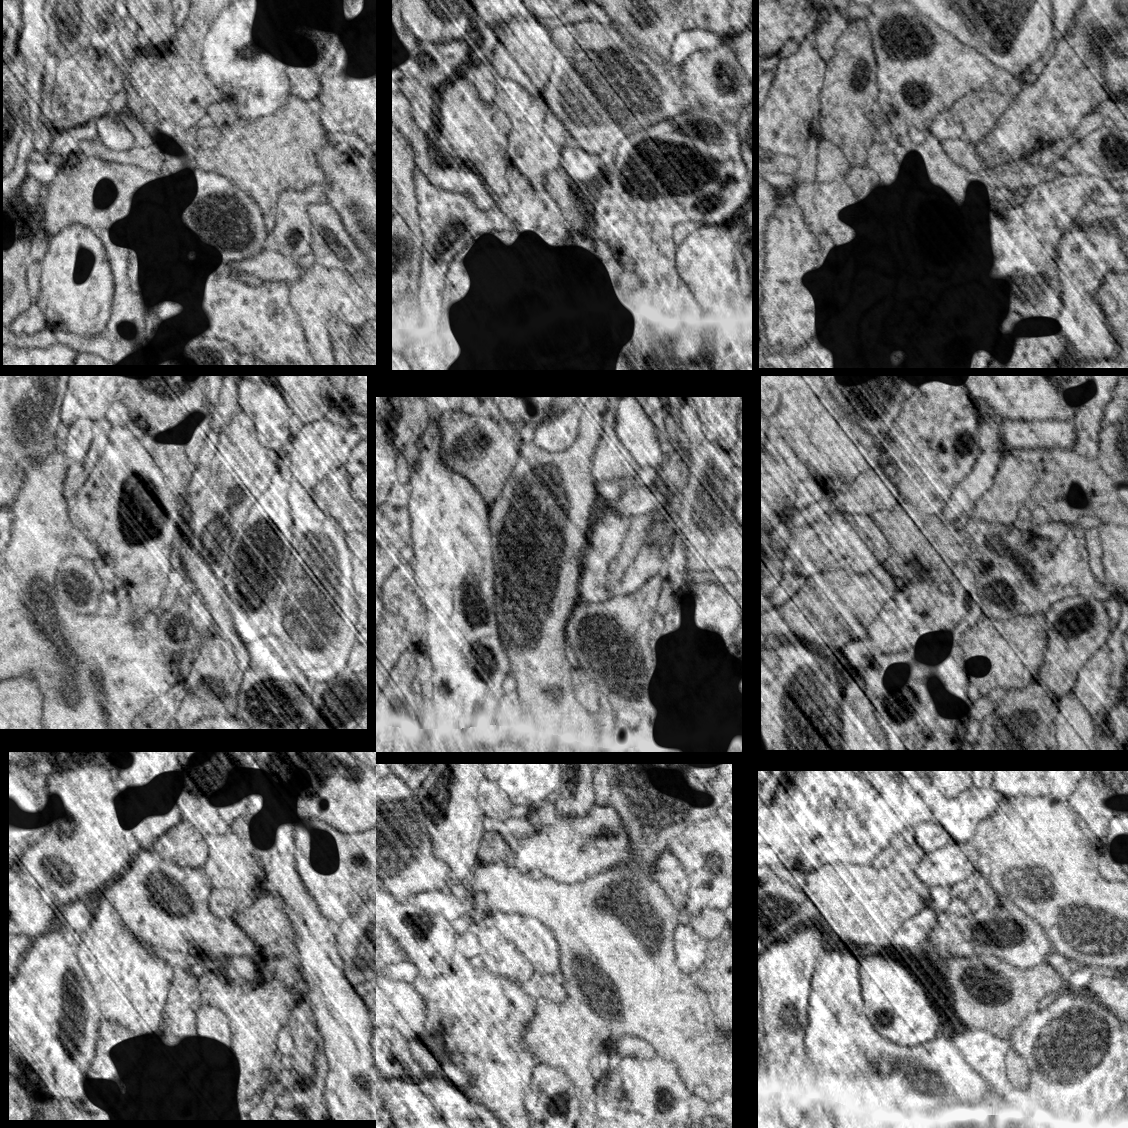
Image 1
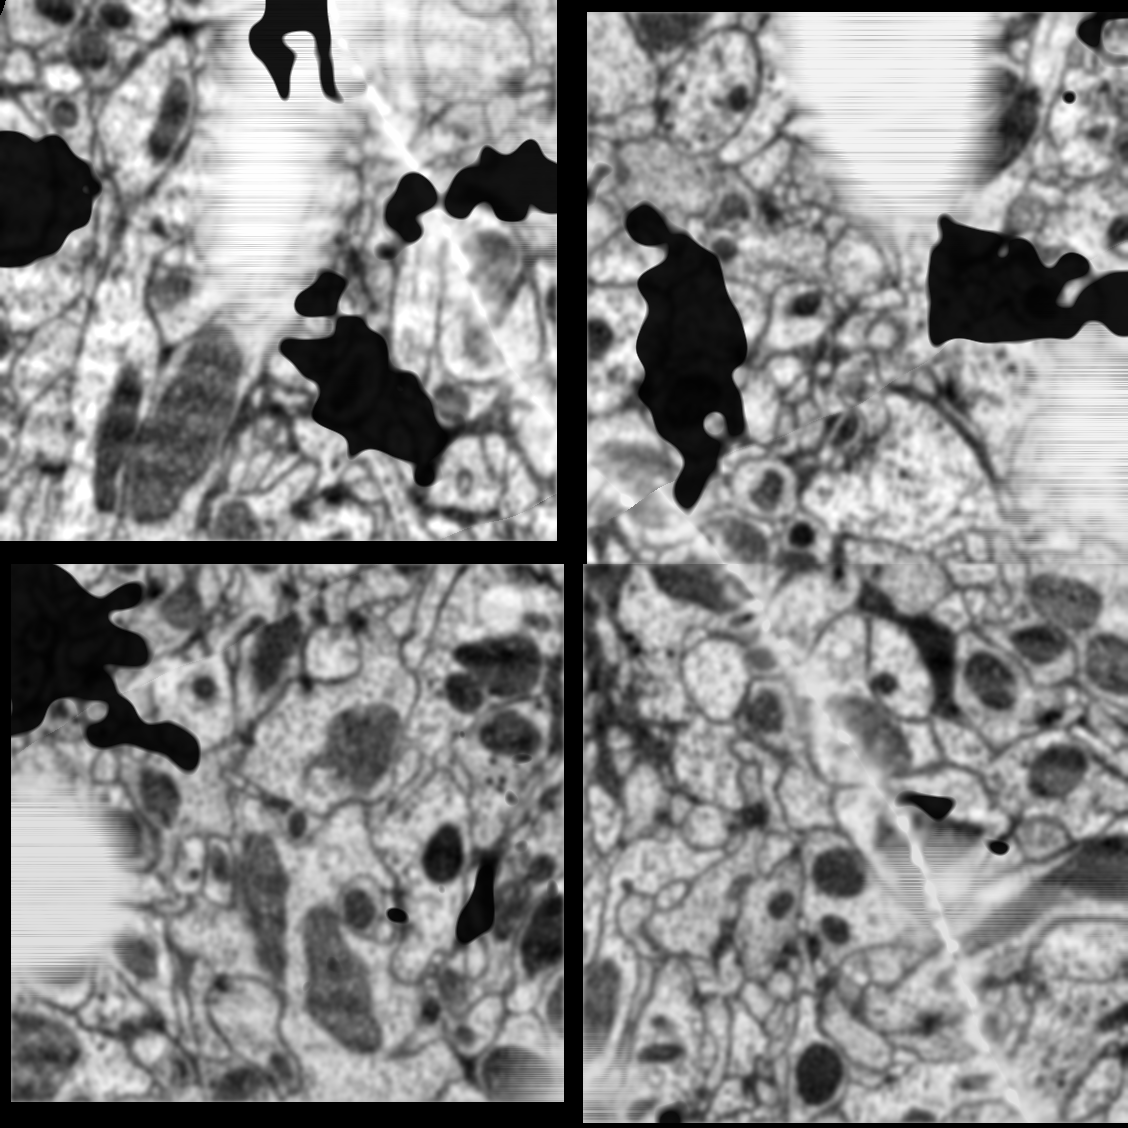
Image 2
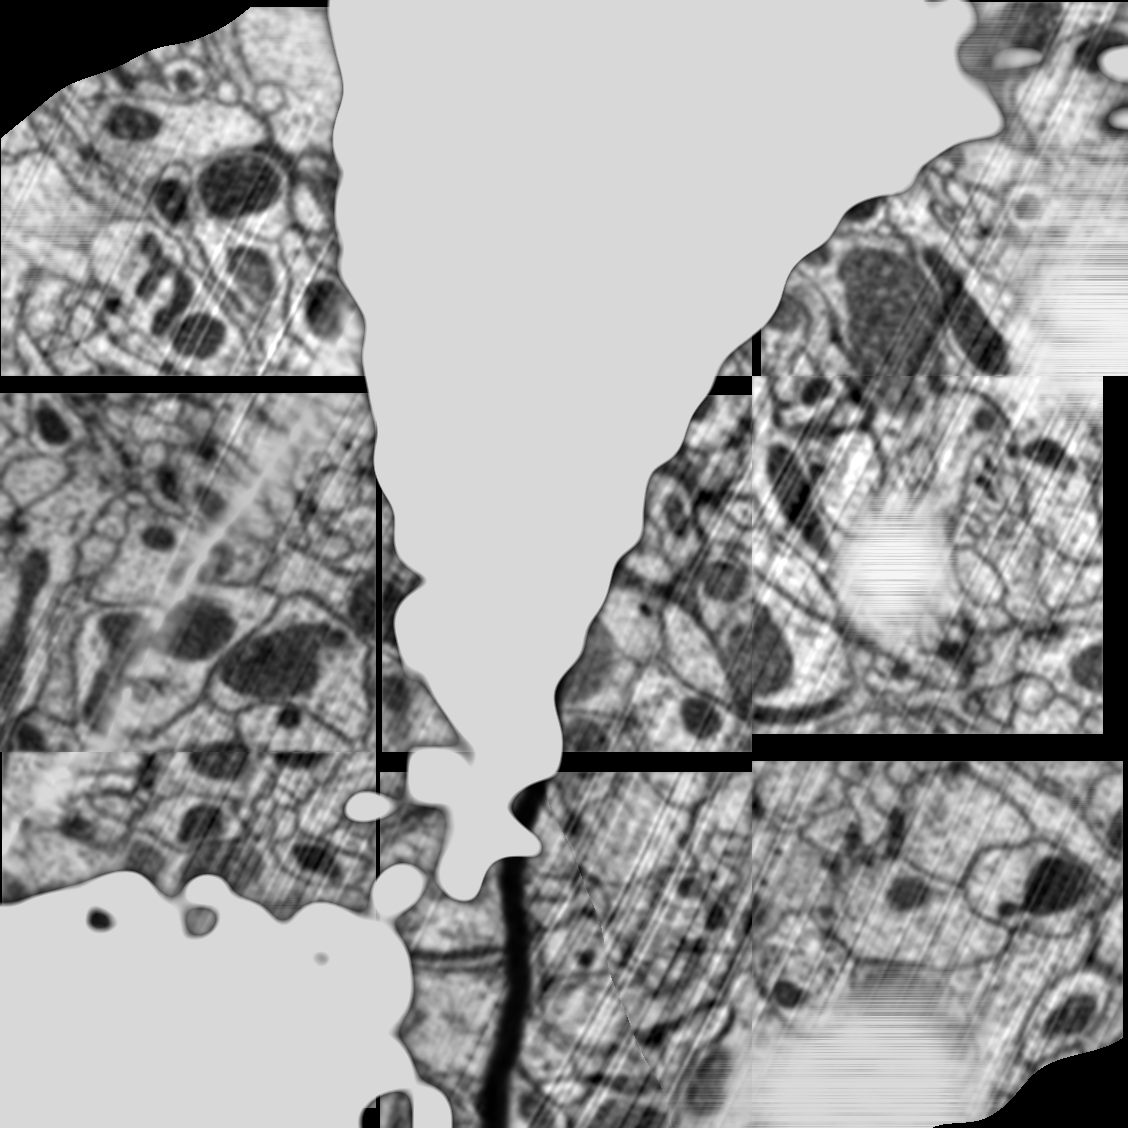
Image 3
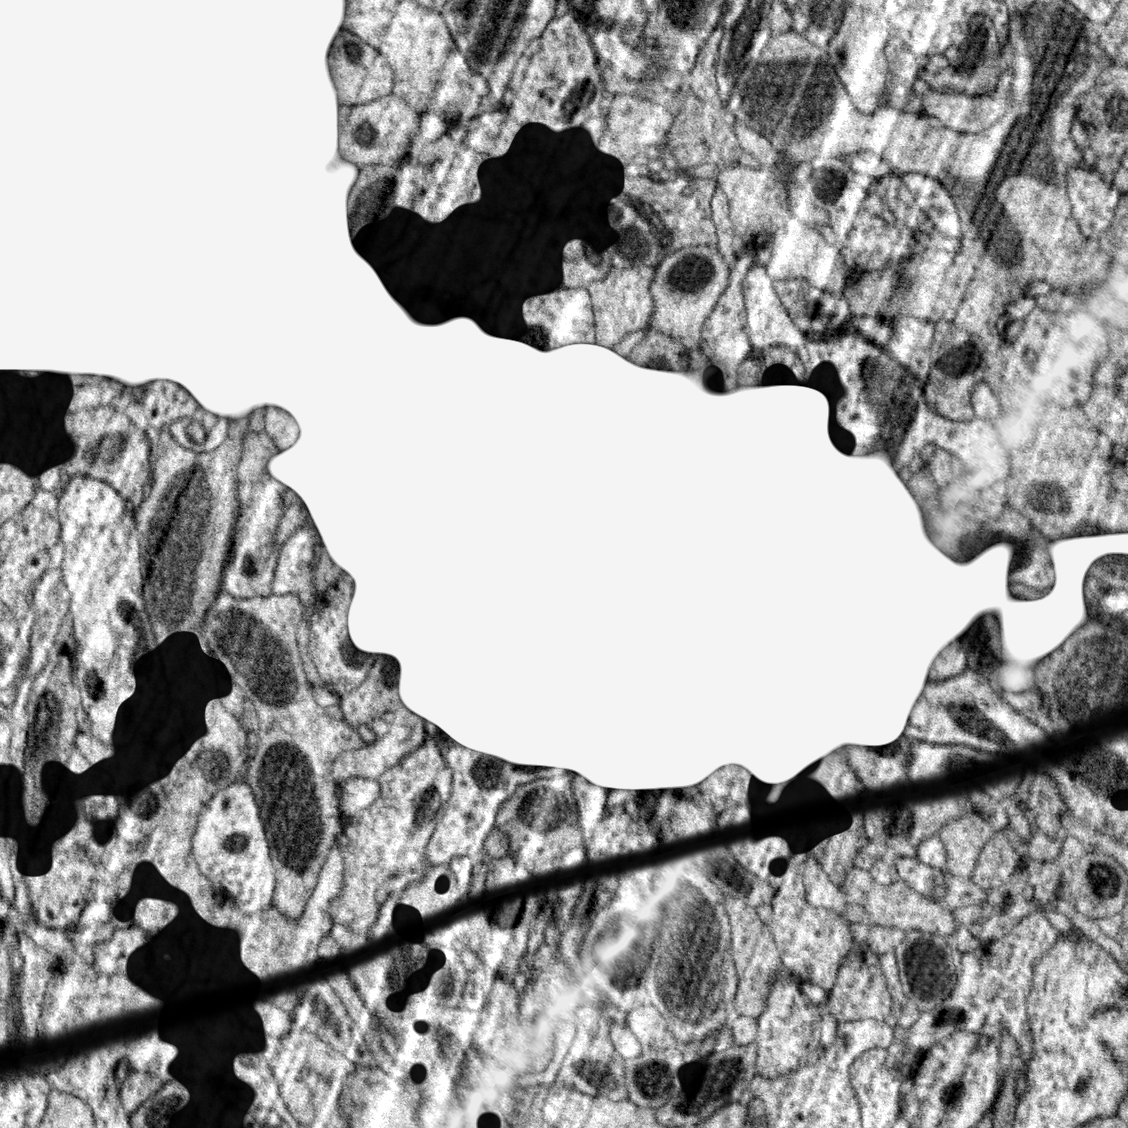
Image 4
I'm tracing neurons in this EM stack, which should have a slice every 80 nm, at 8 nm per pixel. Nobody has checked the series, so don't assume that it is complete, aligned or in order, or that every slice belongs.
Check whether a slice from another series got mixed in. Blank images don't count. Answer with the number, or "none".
none

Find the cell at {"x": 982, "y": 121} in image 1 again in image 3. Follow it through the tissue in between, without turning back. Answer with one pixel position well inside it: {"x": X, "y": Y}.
{"x": 95, "y": 553}

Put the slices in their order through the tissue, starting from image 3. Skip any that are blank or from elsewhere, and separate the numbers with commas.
3, 2, 1, 4

